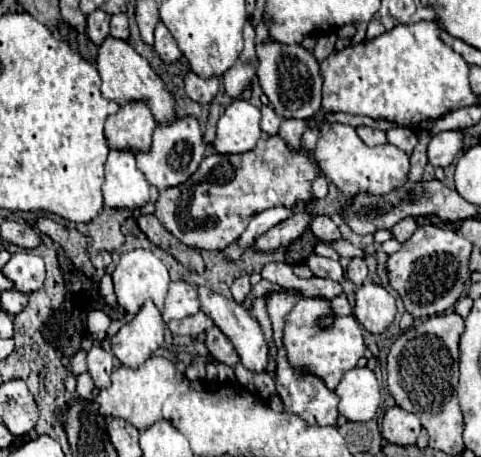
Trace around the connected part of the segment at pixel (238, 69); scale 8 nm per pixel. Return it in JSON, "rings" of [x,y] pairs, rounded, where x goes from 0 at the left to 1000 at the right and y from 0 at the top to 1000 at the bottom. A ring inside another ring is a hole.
{"rings":[[[516,44],[507,53],[507,109],[503,109],[499,127],[491,131],[491,140],[462,171],[470,201],[486,219],[499,219],[507,197],[516,188],[524,188],[532,158],[536,158],[536,127],[532,127],[532,105],[528,105],[528,57]]]}

